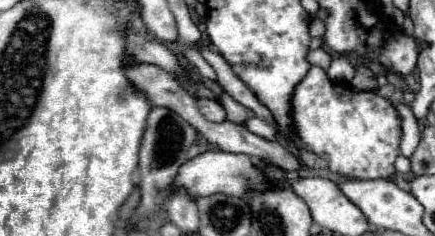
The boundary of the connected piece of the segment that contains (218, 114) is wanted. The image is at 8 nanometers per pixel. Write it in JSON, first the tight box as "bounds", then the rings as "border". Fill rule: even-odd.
{"bounds":[196,100,226,122],"border":[[[196,100],[196,106],[198,110],[202,112],[202,116],[210,122],[224,122],[226,120],[226,110],[218,104],[218,102],[212,102],[212,100]]]}

